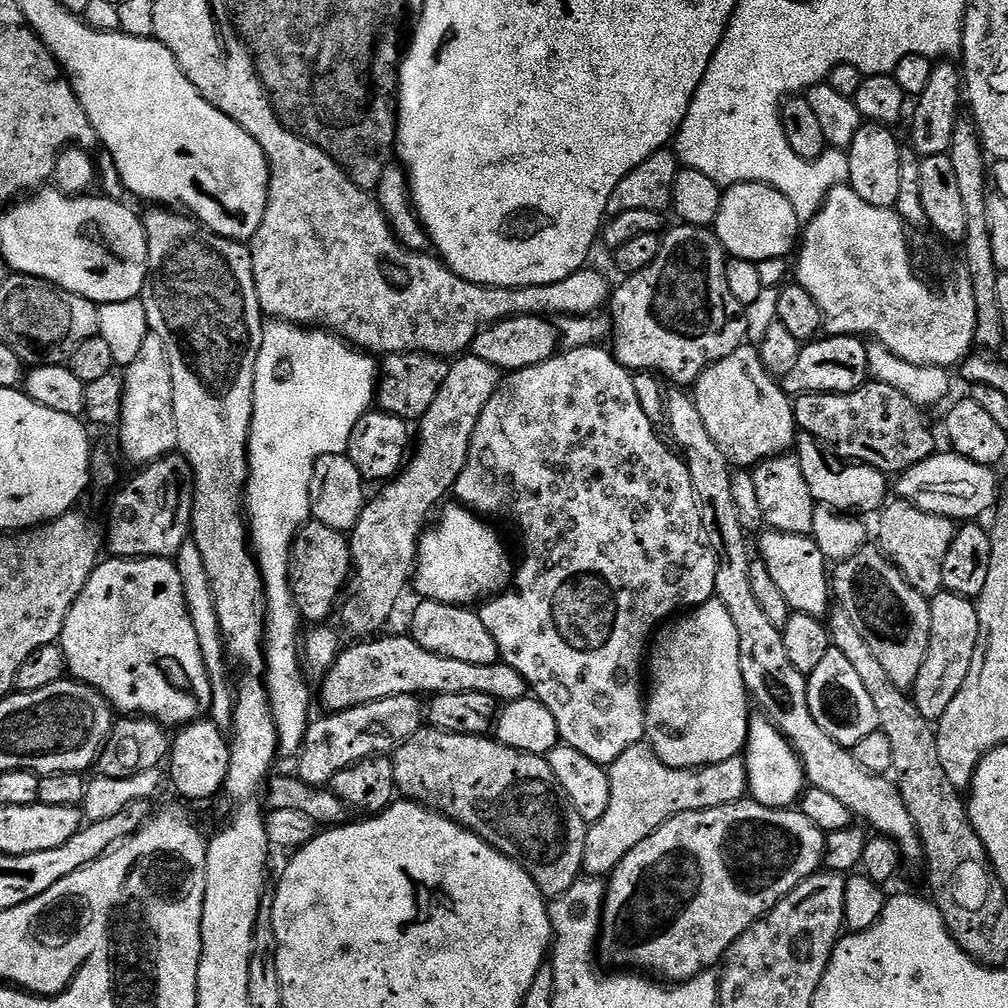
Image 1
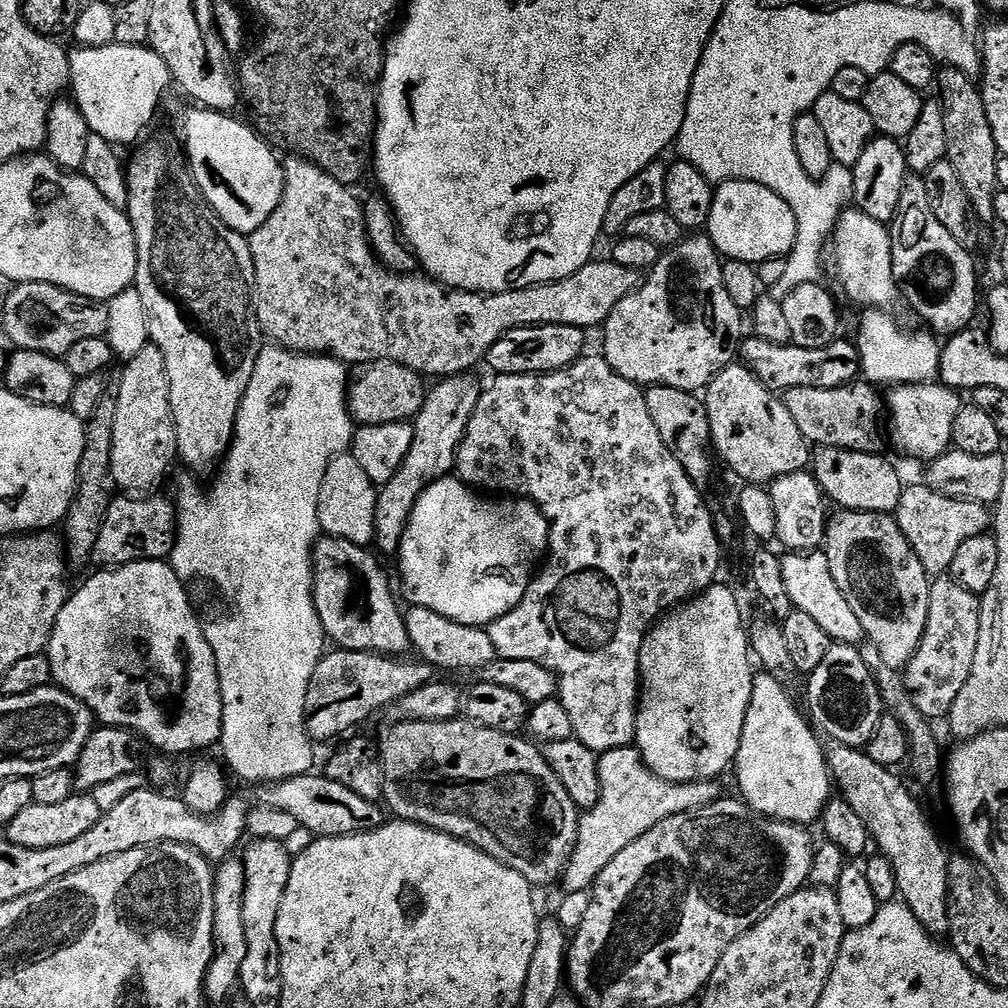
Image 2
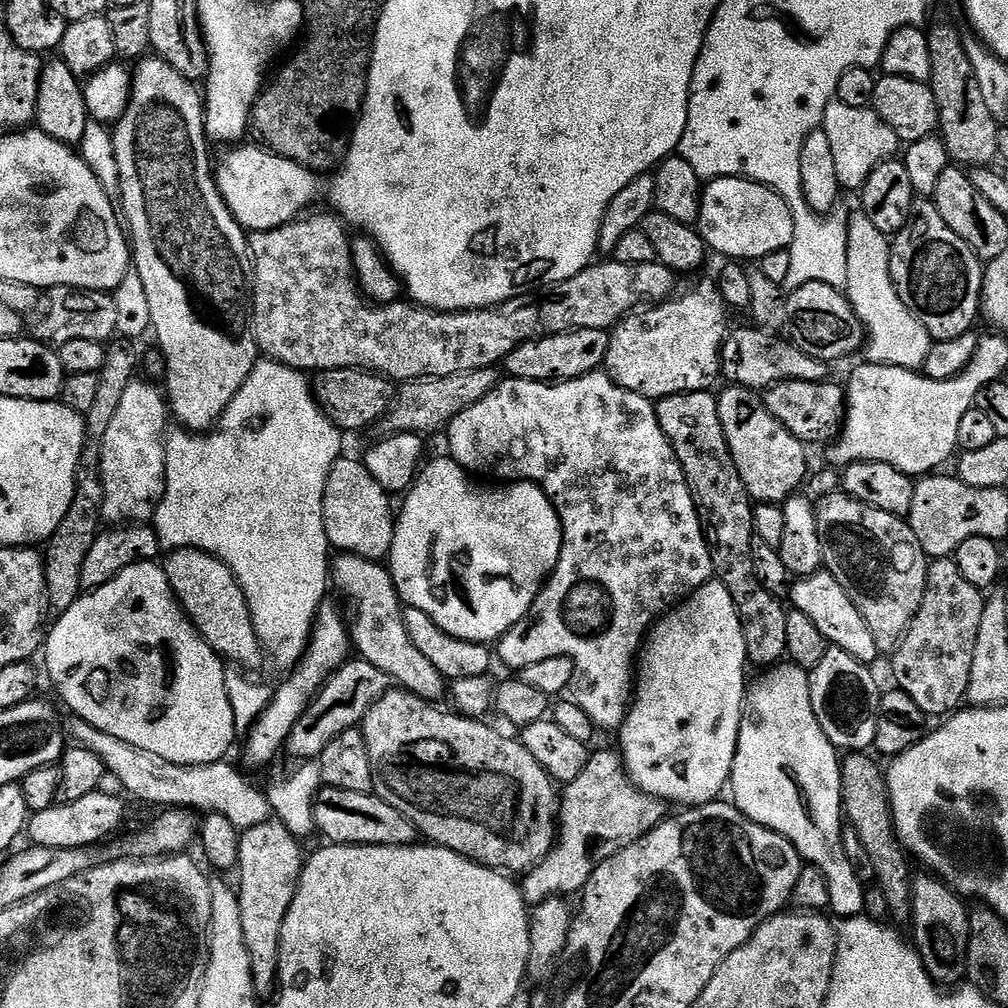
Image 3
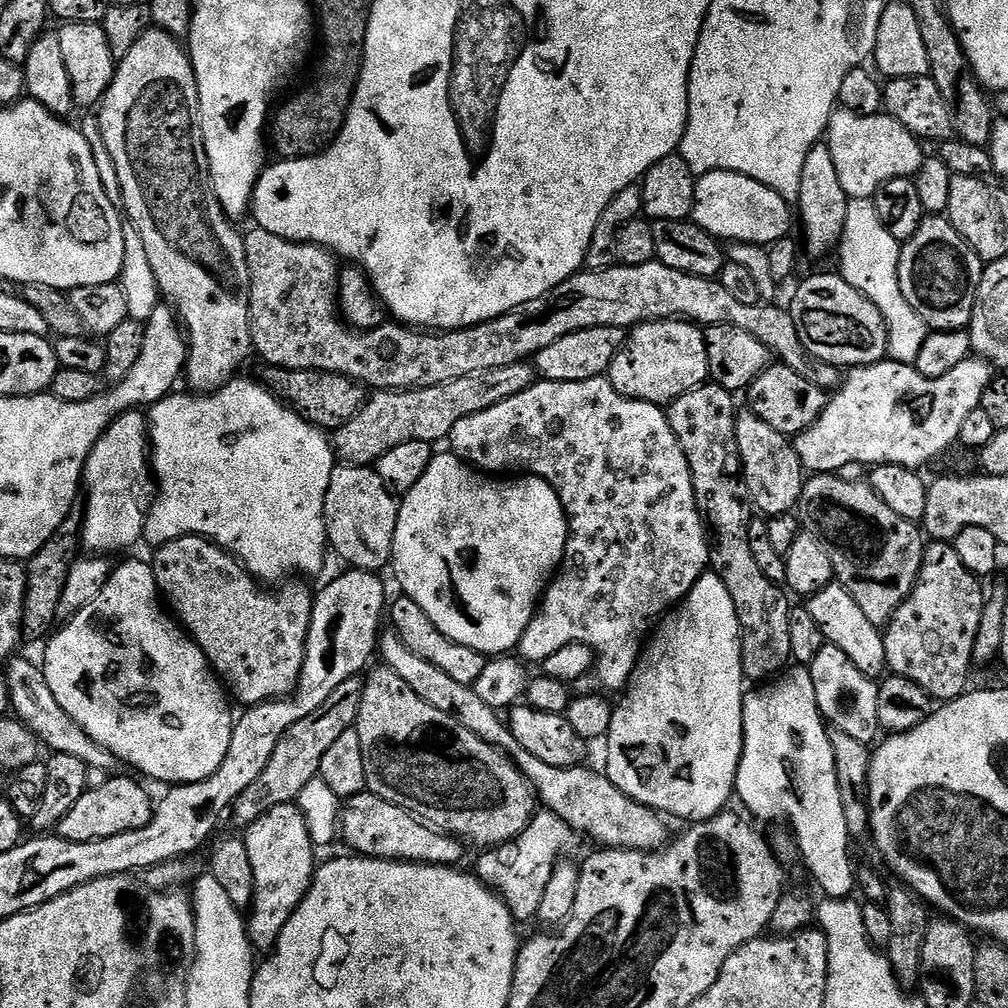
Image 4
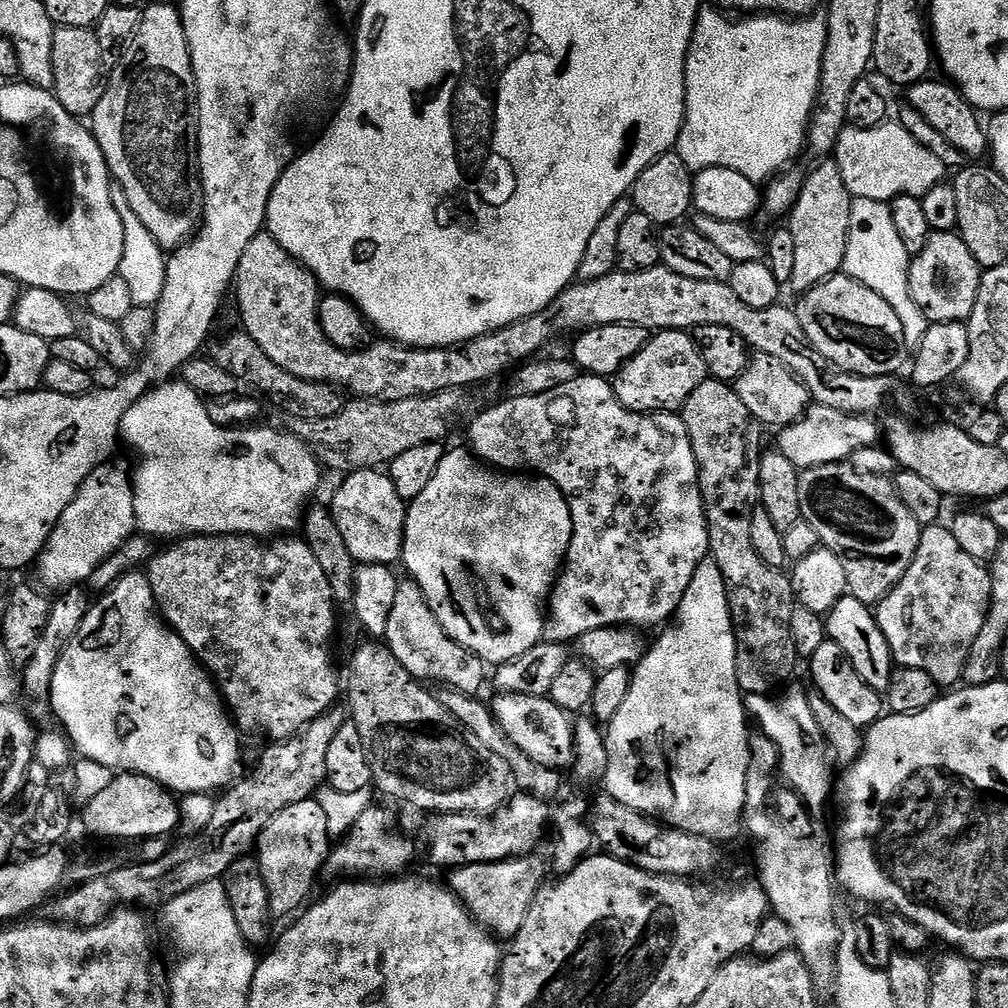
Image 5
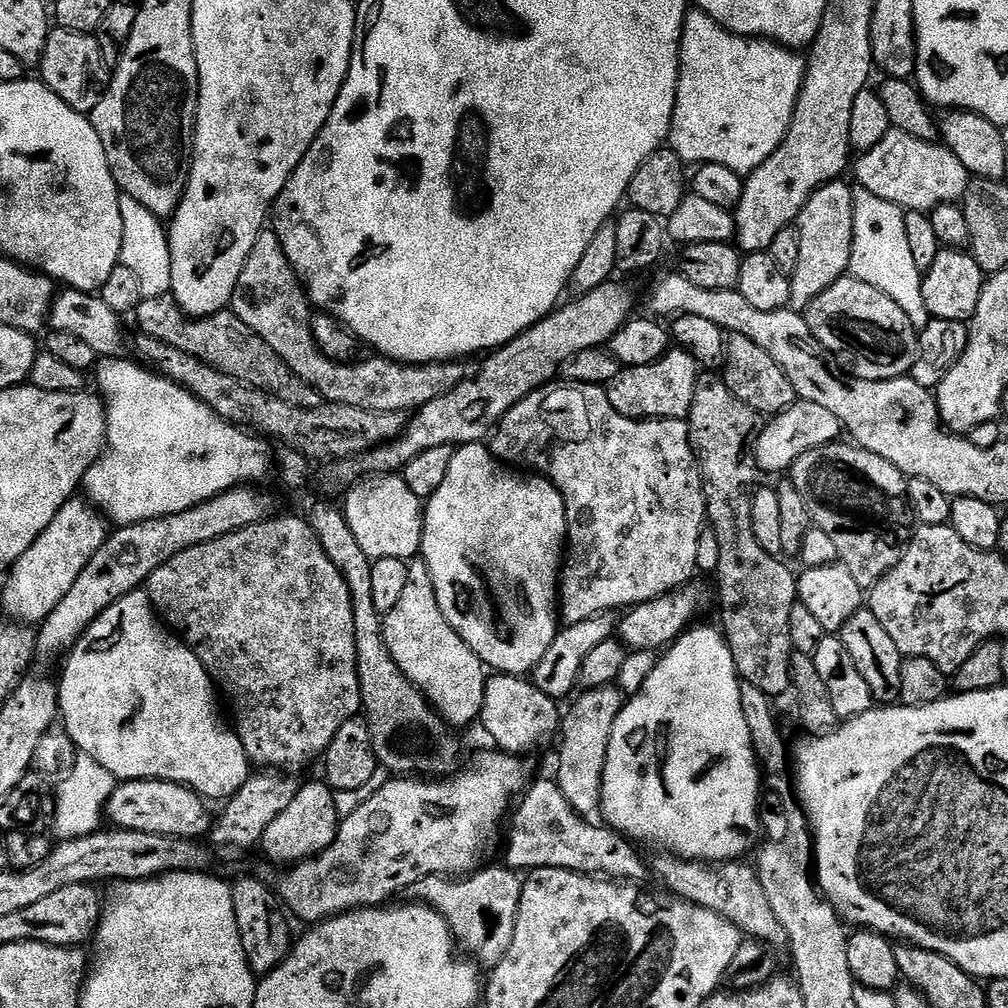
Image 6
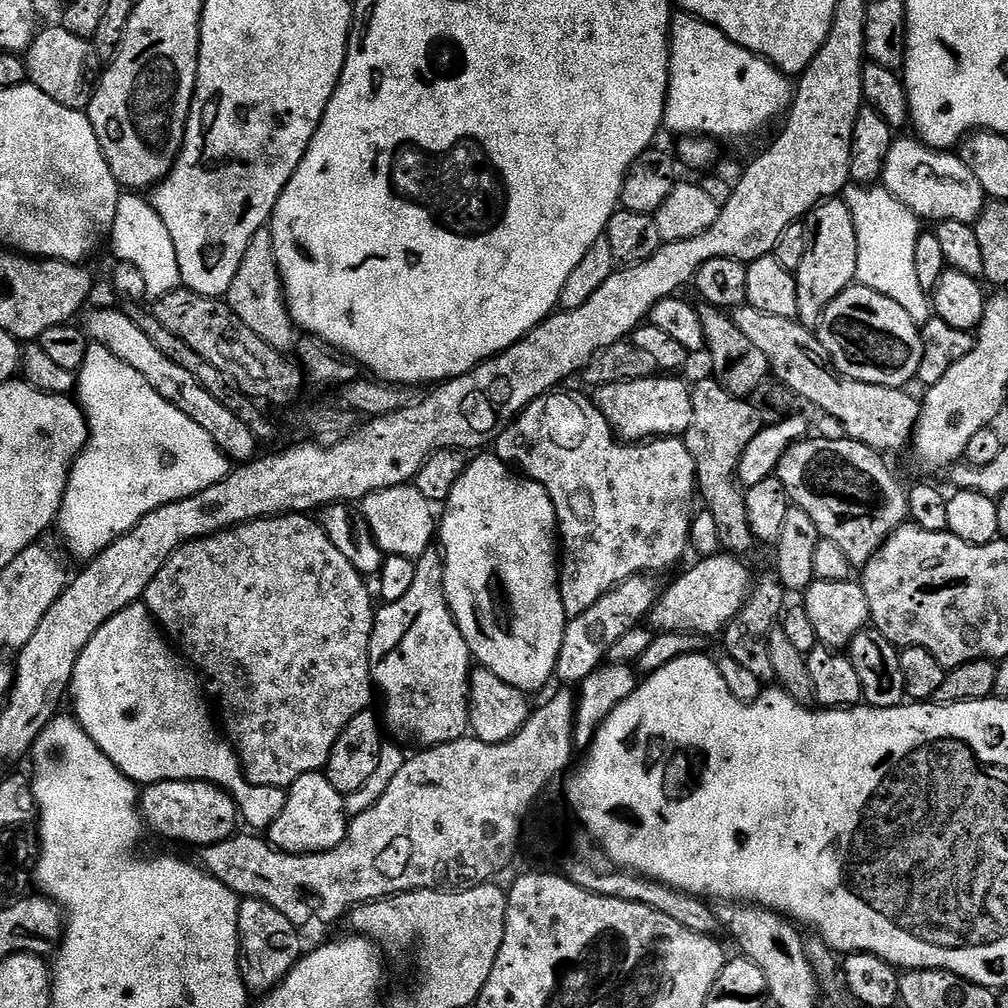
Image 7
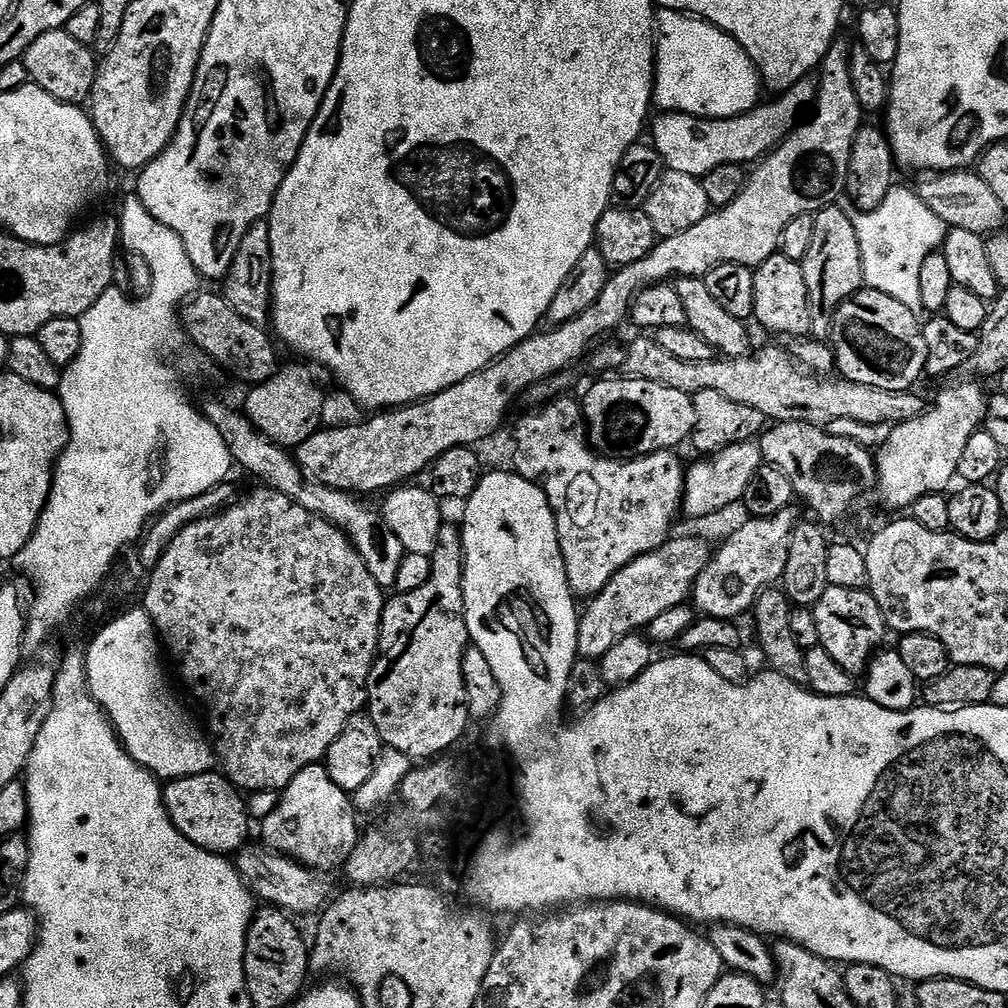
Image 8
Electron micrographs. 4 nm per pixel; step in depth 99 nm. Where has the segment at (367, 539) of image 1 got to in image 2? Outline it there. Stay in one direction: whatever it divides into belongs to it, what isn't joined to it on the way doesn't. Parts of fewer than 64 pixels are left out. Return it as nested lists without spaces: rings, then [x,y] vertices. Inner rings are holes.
[[[472,374],[445,376],[428,388],[428,397],[424,399],[422,410],[412,424],[414,442],[410,445],[410,454],[406,454],[406,462],[398,466],[398,474],[394,474],[394,478],[390,478],[390,482],[383,484],[376,493],[374,544],[388,556],[395,557],[399,553],[400,539],[404,537],[418,498],[422,498],[424,491],[434,482],[453,475],[456,455],[466,434],[466,426],[470,426],[470,418],[480,401],[482,384],[474,377]]]

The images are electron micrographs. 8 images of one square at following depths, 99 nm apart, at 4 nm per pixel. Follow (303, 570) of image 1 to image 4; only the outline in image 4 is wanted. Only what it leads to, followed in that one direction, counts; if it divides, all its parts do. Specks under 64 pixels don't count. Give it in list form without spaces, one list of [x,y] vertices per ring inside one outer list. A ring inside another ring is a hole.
[[[388,630],[378,640],[378,656],[383,667],[394,670],[422,702],[430,702],[434,710],[442,710],[442,714],[450,714],[466,730],[478,734],[488,744],[500,749],[520,771],[528,783],[532,785],[532,791],[538,797],[539,803],[547,811],[553,812],[558,818],[562,818],[572,827],[573,833],[585,832],[592,840],[597,840],[601,849],[625,848],[635,852],[658,852],[669,843],[668,828],[665,817],[654,808],[646,807],[642,802],[630,798],[614,782],[610,782],[603,771],[591,772],[588,766],[578,768],[559,768],[542,762],[542,758],[534,758],[530,750],[526,750],[514,738],[514,734],[508,729],[505,717],[497,709],[486,706],[482,698],[478,698],[475,687],[471,684],[454,682],[450,674],[438,670],[426,658],[418,658],[411,650],[400,641],[395,631]]]

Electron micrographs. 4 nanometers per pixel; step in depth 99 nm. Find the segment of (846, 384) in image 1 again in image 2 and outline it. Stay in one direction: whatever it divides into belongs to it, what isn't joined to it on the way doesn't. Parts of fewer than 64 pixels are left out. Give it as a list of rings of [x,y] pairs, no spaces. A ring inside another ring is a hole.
[[[752,334],[740,345],[739,359],[756,375],[767,388],[783,394],[798,386],[814,386],[822,390],[851,384],[861,375],[860,352],[851,339],[837,338],[830,346],[803,348],[797,344],[766,342]]]

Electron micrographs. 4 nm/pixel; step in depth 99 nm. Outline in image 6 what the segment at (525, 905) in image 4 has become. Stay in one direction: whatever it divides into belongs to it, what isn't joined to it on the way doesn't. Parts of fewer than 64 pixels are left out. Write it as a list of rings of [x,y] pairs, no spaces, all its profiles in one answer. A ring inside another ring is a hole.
[[[485,866],[463,878],[431,876],[419,880],[410,889],[413,901],[426,904],[442,914],[448,929],[452,931],[453,941],[465,953],[472,952],[468,953],[471,959],[484,970],[491,970],[498,962],[502,962],[506,950],[510,950],[510,942],[514,942],[522,883],[521,877],[516,877],[519,875],[513,869],[507,866],[492,867]]]

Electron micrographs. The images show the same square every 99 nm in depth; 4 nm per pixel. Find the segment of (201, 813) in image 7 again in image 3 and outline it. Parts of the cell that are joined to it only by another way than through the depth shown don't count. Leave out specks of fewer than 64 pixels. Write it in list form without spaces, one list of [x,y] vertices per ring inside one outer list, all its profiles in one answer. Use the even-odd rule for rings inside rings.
[[[97,790],[86,794],[86,798],[78,798],[78,802],[58,802],[53,808],[31,813],[26,829],[27,839],[32,839],[29,841],[38,848],[91,848],[99,845],[121,831],[119,828],[124,820],[124,804],[120,798],[111,792]]]

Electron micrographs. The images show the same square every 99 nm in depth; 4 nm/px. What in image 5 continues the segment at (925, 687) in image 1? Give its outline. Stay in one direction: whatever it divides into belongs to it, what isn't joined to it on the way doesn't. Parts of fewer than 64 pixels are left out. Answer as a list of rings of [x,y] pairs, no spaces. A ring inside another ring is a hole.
[[[937,522],[921,531],[910,570],[874,611],[886,642],[890,642],[893,661],[902,668],[926,670],[941,689],[948,690],[961,683],[970,642],[986,622],[990,574],[981,561],[970,558],[958,546],[951,527],[942,525]]]

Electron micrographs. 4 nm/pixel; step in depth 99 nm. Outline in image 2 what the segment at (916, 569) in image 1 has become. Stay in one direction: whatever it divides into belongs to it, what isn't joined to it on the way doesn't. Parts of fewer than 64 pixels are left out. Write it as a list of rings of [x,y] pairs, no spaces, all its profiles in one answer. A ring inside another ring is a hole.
[[[924,482],[909,483],[905,487],[894,515],[902,534],[906,534],[906,542],[910,542],[914,554],[918,554],[922,566],[932,578],[943,577],[951,569],[958,546],[969,538],[985,535],[992,522],[989,505],[948,497]]]

